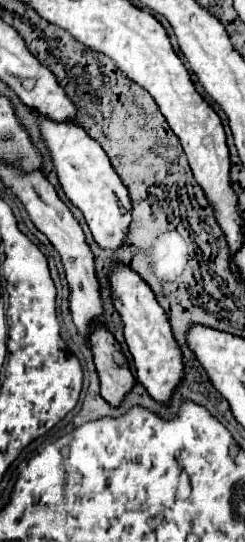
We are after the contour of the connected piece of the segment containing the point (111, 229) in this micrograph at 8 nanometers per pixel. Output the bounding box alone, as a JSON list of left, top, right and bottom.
[32,110,132,242]

